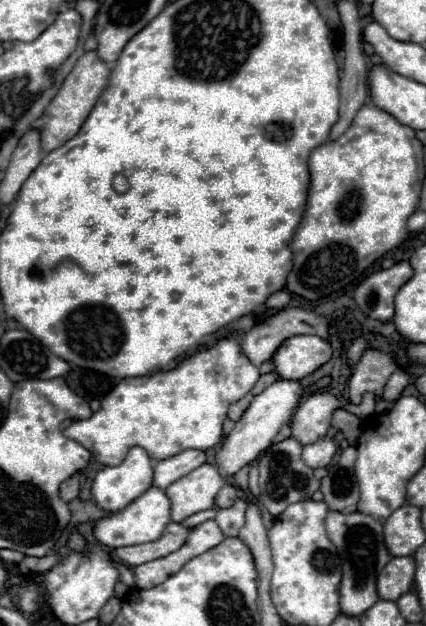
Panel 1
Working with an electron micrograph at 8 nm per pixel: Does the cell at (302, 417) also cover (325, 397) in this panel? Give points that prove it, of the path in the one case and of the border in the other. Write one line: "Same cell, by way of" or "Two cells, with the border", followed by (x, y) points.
Same cell, by way of (303, 413)

